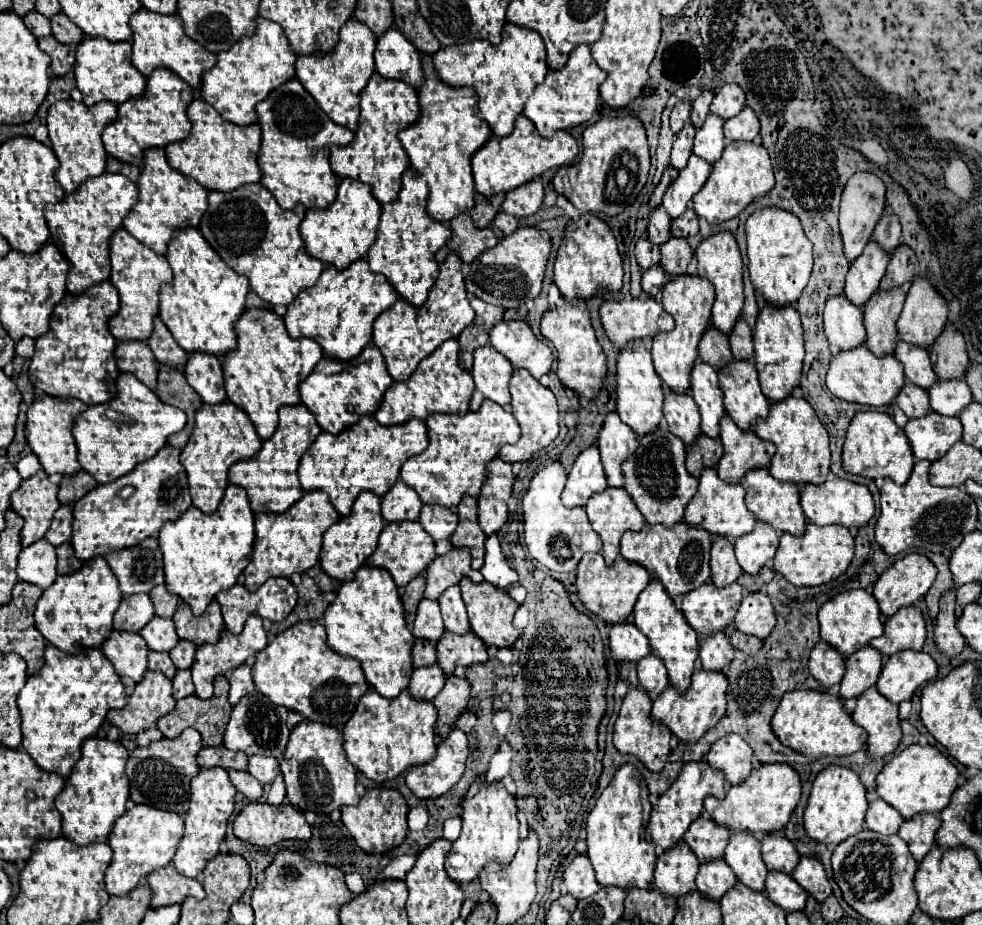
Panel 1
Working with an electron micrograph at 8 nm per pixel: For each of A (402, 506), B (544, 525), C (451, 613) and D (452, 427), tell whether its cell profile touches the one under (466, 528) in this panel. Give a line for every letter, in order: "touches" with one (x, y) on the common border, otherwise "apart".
A: apart
B: apart
C: apart
D: touches (464, 496)

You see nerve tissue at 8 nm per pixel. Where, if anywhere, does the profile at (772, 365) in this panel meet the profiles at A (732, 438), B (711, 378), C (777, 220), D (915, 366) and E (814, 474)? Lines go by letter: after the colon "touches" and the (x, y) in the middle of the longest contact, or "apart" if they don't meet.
A: apart
B: apart
C: touches (778, 307)
D: apart
E: touches (781, 400)

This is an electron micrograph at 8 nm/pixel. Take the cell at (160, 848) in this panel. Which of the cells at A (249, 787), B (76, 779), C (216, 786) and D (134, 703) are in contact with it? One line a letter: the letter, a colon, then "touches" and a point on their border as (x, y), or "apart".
A: apart
B: touches (114, 824)
C: touches (181, 838)
D: apart

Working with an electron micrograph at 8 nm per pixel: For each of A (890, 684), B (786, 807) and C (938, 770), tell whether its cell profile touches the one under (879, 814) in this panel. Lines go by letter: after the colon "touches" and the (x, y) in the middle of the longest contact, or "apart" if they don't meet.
A: apart
B: apart
C: touches (889, 804)

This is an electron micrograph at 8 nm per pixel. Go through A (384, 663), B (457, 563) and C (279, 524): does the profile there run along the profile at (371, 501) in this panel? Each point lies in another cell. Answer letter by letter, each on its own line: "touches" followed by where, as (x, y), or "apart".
A: touches (354, 575)
B: apart
C: touches (323, 535)

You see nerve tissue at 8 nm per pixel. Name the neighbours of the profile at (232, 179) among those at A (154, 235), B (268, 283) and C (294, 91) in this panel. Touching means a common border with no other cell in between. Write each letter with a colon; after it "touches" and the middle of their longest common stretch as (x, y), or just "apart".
A: touches (183, 174)
B: touches (234, 188)
C: touches (258, 152)

